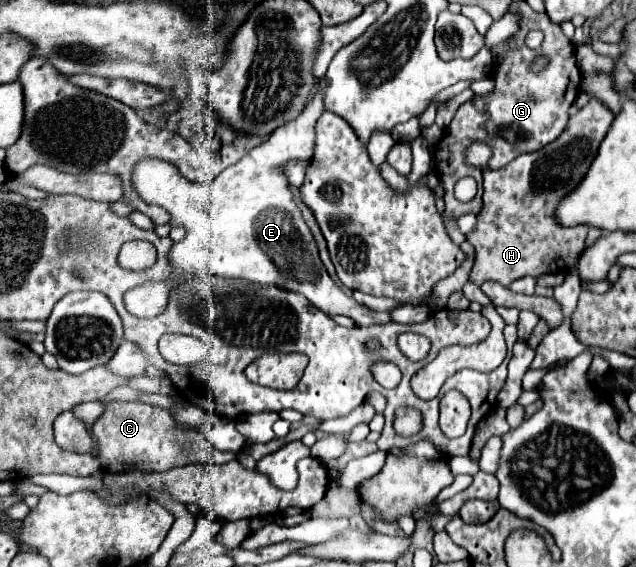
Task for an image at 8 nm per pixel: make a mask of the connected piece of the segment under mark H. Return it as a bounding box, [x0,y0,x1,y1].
[466,97,614,287]

